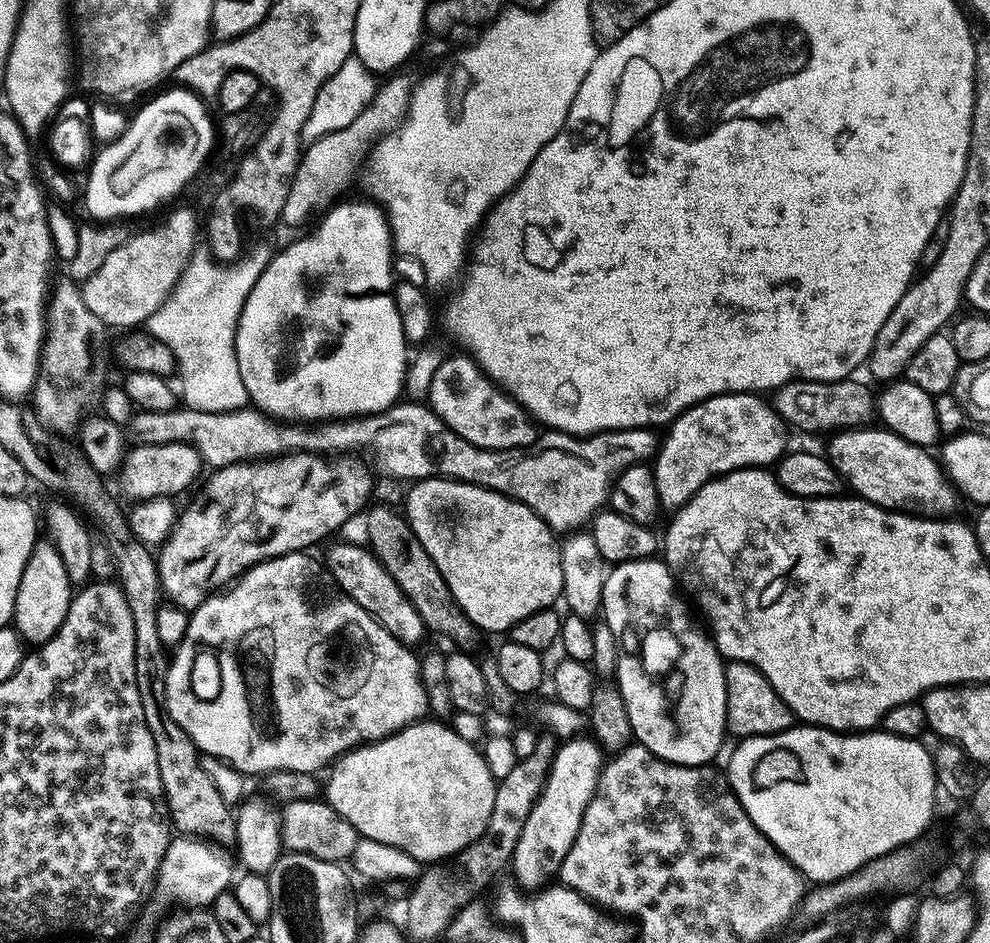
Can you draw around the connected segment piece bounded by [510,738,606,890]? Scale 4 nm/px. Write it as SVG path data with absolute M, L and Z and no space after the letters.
M584 739L565 740L557 747L544 788L534 802L534 810L530 810L530 818L526 818L526 826L522 826L522 838L514 846L510 870L516 874L515 883L523 889L545 887L551 881L548 879L559 873L566 854L570 854L570 846L574 846L574 838L578 838L586 806L596 793L606 763L605 749L595 739Z

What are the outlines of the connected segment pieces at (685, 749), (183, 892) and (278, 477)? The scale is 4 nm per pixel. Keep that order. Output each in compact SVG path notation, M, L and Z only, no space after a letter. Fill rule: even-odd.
M663 559L618 564L604 583L602 620L614 630L620 647L614 679L626 702L635 743L671 764L711 765L728 727L726 664L711 635L692 621L683 599Z
M187 834L173 835L160 863L159 887L169 888L174 895L181 896L185 905L211 906L218 898L218 894L227 892L233 887L232 860L234 864L233 853L227 847L208 838Z
M298 452L295 454L289 454L279 458L273 458L267 461L249 462L247 464L231 464L230 466L226 466L225 468L215 469L215 471L211 473L212 477L210 477L208 481L206 481L207 479L203 481L203 484L205 483L204 489L202 489L201 492L197 494L196 501L194 501L193 504L190 505L189 508L185 510L185 512L183 509L183 511L179 513L176 525L173 528L171 535L169 535L168 539L164 542L164 544L162 544L159 547L158 555L156 556L156 569L158 570L158 574L160 575L160 586L161 586L163 595L167 597L167 599L171 601L171 603L179 605L180 608L194 610L195 608L197 608L199 604L202 603L202 601L205 600L205 598L209 596L209 594L213 591L213 589L220 590L220 589L223 589L225 586L231 585L233 581L243 576L244 573L247 572L248 569L253 568L255 564L261 564L263 560L273 560L275 556L285 556L288 552L302 552L302 551L311 549L310 547L311 544L316 544L319 542L319 540L325 539L324 541L327 541L329 538L332 538L332 537L327 538L327 536L334 535L335 532L338 531L339 528L342 527L343 524L346 523L347 520L351 518L351 516L358 515L357 517L359 517L361 513L365 511L366 503L364 504L364 499L367 498L368 491L370 491L372 488L372 480L356 464L331 464L332 462L333 461L331 459L325 458L319 454L313 454L310 452Z

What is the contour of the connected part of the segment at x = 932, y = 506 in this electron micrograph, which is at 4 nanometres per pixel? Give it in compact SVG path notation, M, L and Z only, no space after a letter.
M861 426L858 428L846 428L837 431L831 437L826 451L826 459L835 466L837 474L845 485L848 484L853 493L862 500L869 500L879 508L891 508L893 512L907 512L914 516L927 516L929 518L944 518L958 501L958 493L952 486L937 457L927 448L921 448L919 444L906 442L898 434L889 432L883 426Z

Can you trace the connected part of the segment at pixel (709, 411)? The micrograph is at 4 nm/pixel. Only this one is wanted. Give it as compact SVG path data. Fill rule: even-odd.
M723 392L720 396L711 396L709 400L687 408L682 415L667 425L668 433L662 436L662 443L654 457L656 489L661 509L681 508L713 476L723 476L739 468L764 468L779 461L789 447L790 429L776 409L763 395L754 392Z

